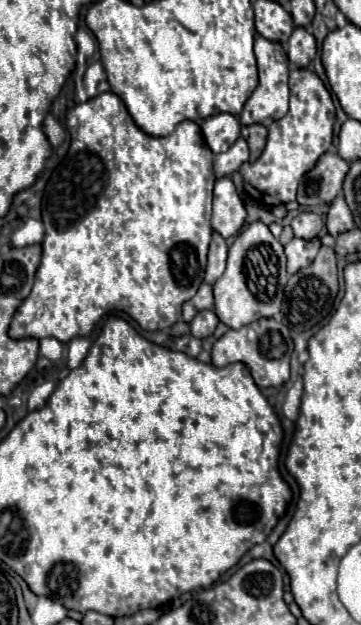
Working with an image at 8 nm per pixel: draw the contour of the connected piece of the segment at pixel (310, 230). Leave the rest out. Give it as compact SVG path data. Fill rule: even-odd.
M300 212L292 222L290 222L294 236L296 238L304 238L304 240L312 240L318 238L324 230L324 220L322 216L314 214L314 212Z

